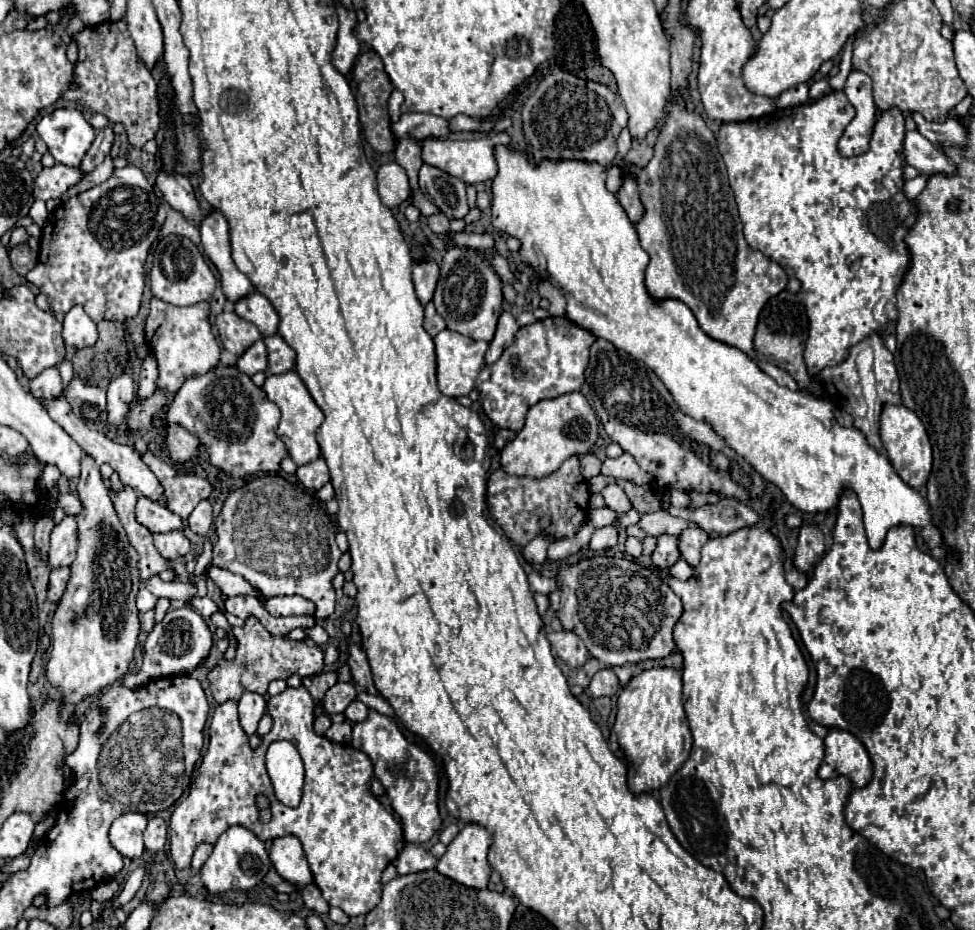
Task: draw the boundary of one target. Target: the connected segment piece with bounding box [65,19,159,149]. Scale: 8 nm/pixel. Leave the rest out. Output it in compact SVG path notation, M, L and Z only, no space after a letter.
M127 23L85 27L71 37L77 43L79 59L75 63L77 87L65 93L65 99L83 105L89 113L101 113L111 123L123 123L129 143L141 149L159 129L159 97L157 83L147 65L137 55Z

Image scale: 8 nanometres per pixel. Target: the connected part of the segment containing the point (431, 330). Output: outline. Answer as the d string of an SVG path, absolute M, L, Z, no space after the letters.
M427 303L425 305L425 331L435 337L439 331L445 329L445 321L441 319L441 315L437 315L433 303Z

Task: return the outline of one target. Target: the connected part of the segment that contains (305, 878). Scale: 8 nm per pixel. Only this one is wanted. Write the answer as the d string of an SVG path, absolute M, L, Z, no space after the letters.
M295 835L277 837L273 841L269 857L271 857L273 867L285 881L295 883L299 887L313 883L313 875L311 875L307 859L305 859L303 845Z

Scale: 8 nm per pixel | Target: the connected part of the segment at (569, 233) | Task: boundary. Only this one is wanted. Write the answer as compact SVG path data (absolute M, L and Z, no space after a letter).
M501 145L495 149L495 157L497 157L497 163L499 163L499 173L497 173L497 177L493 179L493 187L491 187L491 191L493 191L493 225L495 225L497 229L501 229L501 231L505 231L505 233L509 233L509 235L521 239L521 259L523 259L527 265L531 265L541 277L545 277L545 279L549 279L553 285L559 285L559 287L561 287L561 291L565 293L565 299L567 299L567 317L569 317L573 323L577 323L579 327L591 331L595 337L613 343L617 349L621 349L621 351L633 355L635 359L643 361L649 369L653 369L655 375L665 383L665 387L669 389L669 393L673 395L673 399L679 403L679 407L681 407L683 413L687 413L687 415L691 415L691 417L695 417L695 419L703 419L703 421L711 423L713 429L725 439L725 443L727 443L735 453L739 453L747 463L751 463L769 483L777 485L777 487L781 489L781 493L791 501L791 505L797 507L799 511L807 511L807 513L827 513L827 511L833 511L833 509L837 509L837 505L839 505L843 493L845 493L845 491L853 491L853 493L859 497L859 503L861 503L861 507L863 507L863 523L865 523L869 547L871 547L873 551L881 549L881 545L883 545L883 541L885 541L885 535L887 535L887 531L889 531L891 527L907 525L907 527L913 527L915 531L919 531L919 535L921 535L921 539L925 541L925 545L927 545L927 549L929 549L929 553L931 553L933 559L939 559L939 561L947 559L947 553L951 553L951 551L949 551L949 547L945 547L945 541L941 539L941 533L937 531L937 527L933 527L933 517L931 517L931 511L929 511L929 503L921 497L921 493L919 493L917 489L909 487L909 485L895 473L895 469L893 469L889 457L877 453L877 451L867 443L867 439L865 439L865 435L863 435L861 431L857 431L855 427L847 429L847 427L841 427L839 423L835 423L833 405L831 405L829 401L817 399L817 397L807 395L807 393L803 393L803 391L791 391L791 389L787 389L787 387L777 385L777 383L775 383L769 375L765 375L743 351L739 351L739 349L735 349L735 347L729 347L729 345L725 345L725 343L719 343L719 341L707 337L707 335L701 331L701 327L699 327L695 315L691 313L691 309L689 309L685 303L681 303L681 301L677 301L677 299L653 301L653 299L649 297L649 293L647 293L647 289L645 289L645 267L649 265L649 255L647 255L645 249L639 245L637 231L635 231L633 223L629 221L627 213L625 213L623 207L617 203L615 195L609 193L609 191L605 189L605 177L607 177L605 167L601 167L601 165L597 165L597 163L583 163L583 161L561 161L561 163L557 163L557 165L551 163L551 161L543 161L541 165L533 165L527 157L523 157L523 155L519 155L519 153L513 153L509 147L501 147Z

